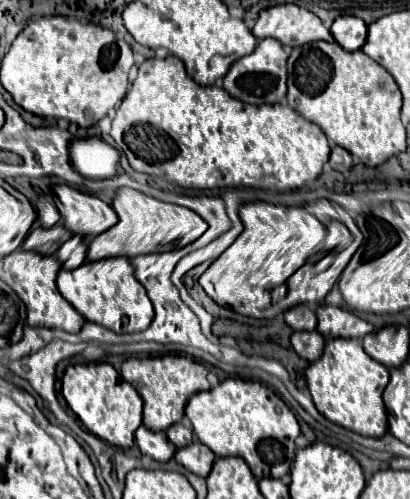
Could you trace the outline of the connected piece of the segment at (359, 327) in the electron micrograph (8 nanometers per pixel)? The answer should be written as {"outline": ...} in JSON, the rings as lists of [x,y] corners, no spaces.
{"outline":[[[320,304],[318,310],[318,332],[324,338],[364,338],[374,326],[348,310]]]}

